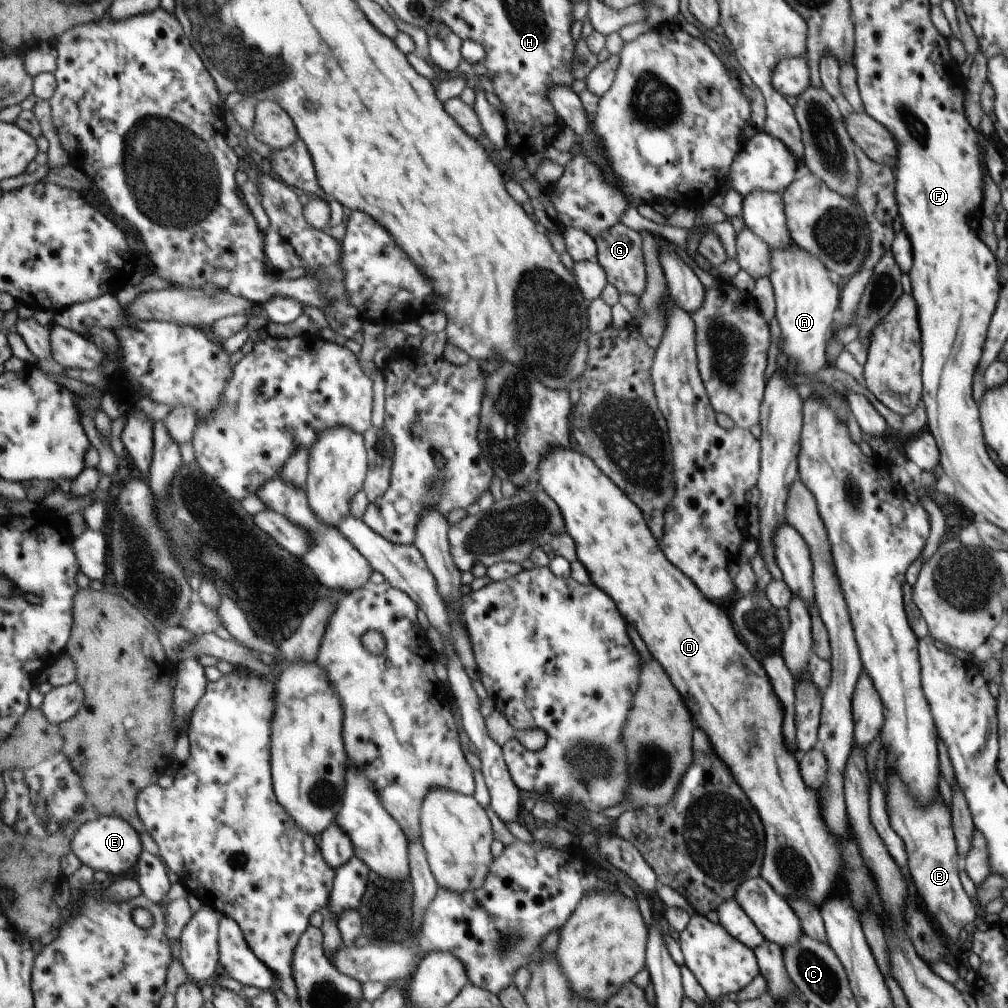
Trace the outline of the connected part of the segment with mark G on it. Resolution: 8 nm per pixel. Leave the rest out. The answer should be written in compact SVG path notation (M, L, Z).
M617 222L596 234L592 239L596 244L595 260L606 274L606 282L612 284L618 293L631 293L639 297L643 292L646 279L640 234Z

